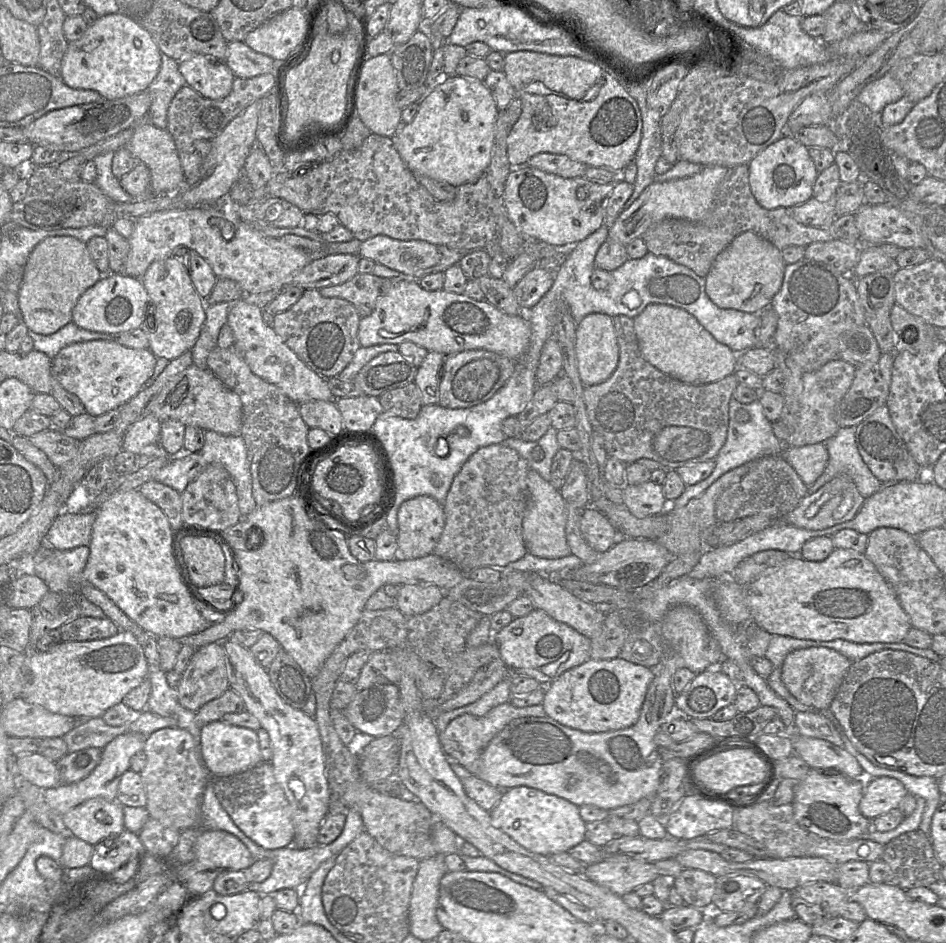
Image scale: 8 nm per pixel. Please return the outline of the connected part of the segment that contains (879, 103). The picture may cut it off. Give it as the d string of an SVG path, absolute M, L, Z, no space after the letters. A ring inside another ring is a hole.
M891 73L866 84L856 100L866 105L872 113L881 113L887 104L898 101L904 96L900 84Z

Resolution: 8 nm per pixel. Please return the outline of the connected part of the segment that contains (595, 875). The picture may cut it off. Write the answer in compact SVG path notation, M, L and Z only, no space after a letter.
M607 857L586 865L583 876L622 897L646 883L652 883L658 873L654 863L629 857Z

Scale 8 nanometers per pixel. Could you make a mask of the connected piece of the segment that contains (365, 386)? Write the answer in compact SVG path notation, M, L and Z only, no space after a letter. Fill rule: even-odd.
M387 351L364 365L352 382L363 395L379 397L389 390L414 382L417 371L418 367L400 352Z

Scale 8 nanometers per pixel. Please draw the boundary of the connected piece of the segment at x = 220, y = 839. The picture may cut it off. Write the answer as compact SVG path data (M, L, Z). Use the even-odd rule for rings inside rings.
M202 830L194 843L195 859L219 870L244 871L254 862L247 847L232 834Z

